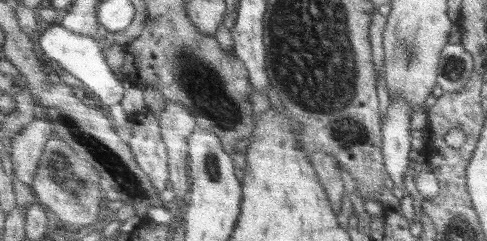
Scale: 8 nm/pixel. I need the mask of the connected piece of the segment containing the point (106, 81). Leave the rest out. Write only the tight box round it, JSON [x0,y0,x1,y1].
[39,24,124,106]

